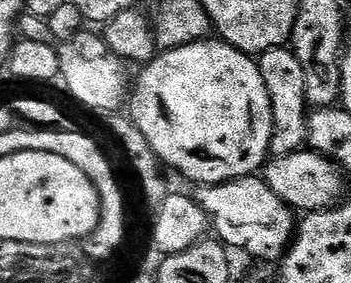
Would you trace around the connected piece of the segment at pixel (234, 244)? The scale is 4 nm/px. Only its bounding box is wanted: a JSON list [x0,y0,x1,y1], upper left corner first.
[197,176,296,262]

